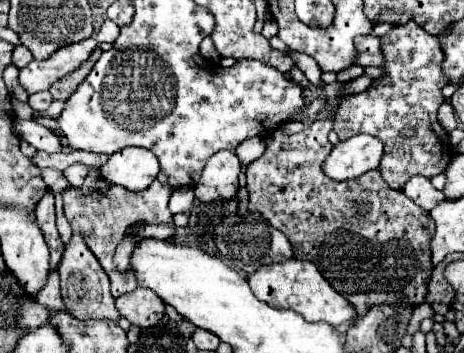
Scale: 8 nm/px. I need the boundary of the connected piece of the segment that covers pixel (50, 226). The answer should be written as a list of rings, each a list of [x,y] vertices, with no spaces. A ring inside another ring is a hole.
[[[48,191],[36,205],[36,221],[40,225],[40,231],[50,247],[50,267],[56,269],[60,259],[62,259],[62,253],[64,253],[64,243],[58,235],[58,229],[56,229],[56,217],[54,217],[54,195],[52,191]]]

